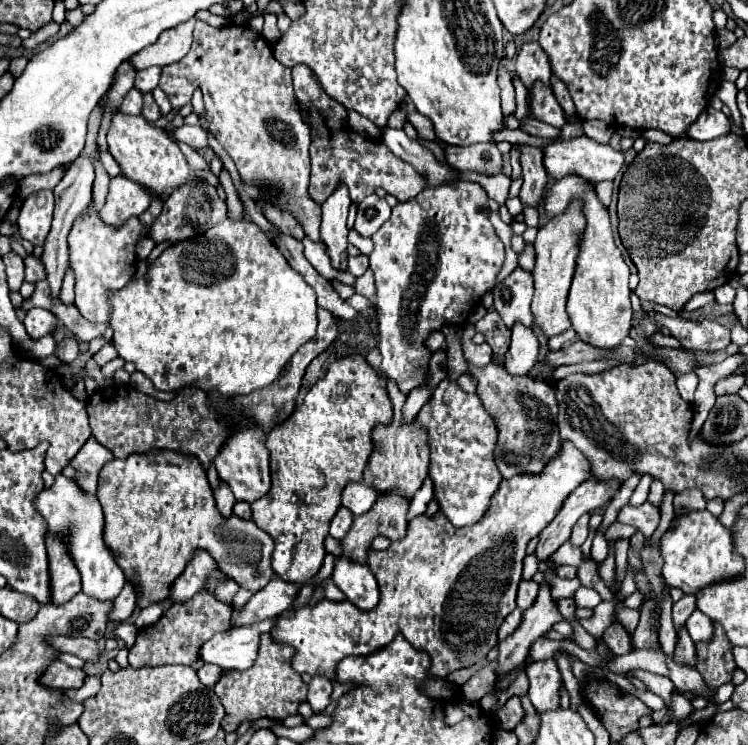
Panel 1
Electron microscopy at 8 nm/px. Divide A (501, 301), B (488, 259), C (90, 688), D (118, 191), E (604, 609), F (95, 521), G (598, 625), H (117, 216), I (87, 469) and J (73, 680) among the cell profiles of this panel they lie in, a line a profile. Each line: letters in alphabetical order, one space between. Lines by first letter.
A
B
C
D H
E G
F
I
J

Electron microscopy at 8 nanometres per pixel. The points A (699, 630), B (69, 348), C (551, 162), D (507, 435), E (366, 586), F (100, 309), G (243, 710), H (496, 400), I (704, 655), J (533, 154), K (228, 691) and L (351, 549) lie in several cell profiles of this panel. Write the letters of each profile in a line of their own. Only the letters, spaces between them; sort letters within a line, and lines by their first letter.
A
B
C
D H
E
F
G K
I
J
L

